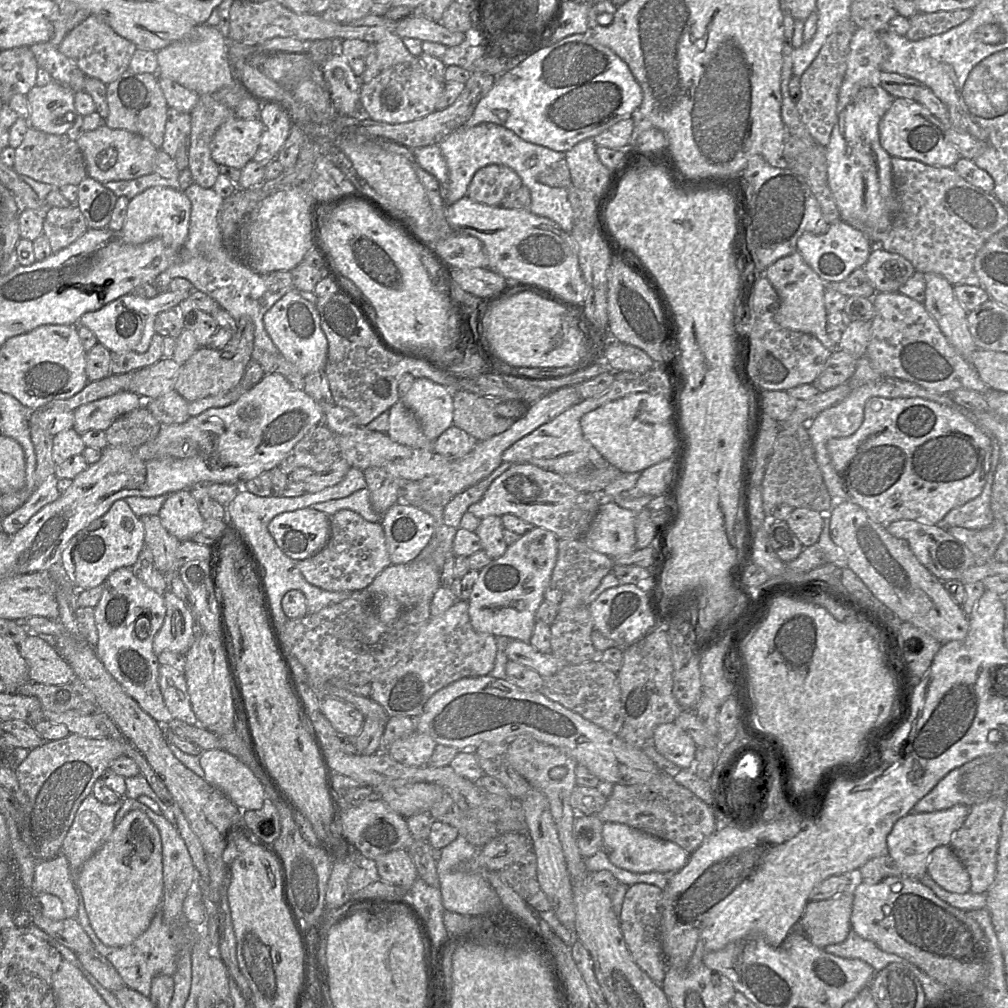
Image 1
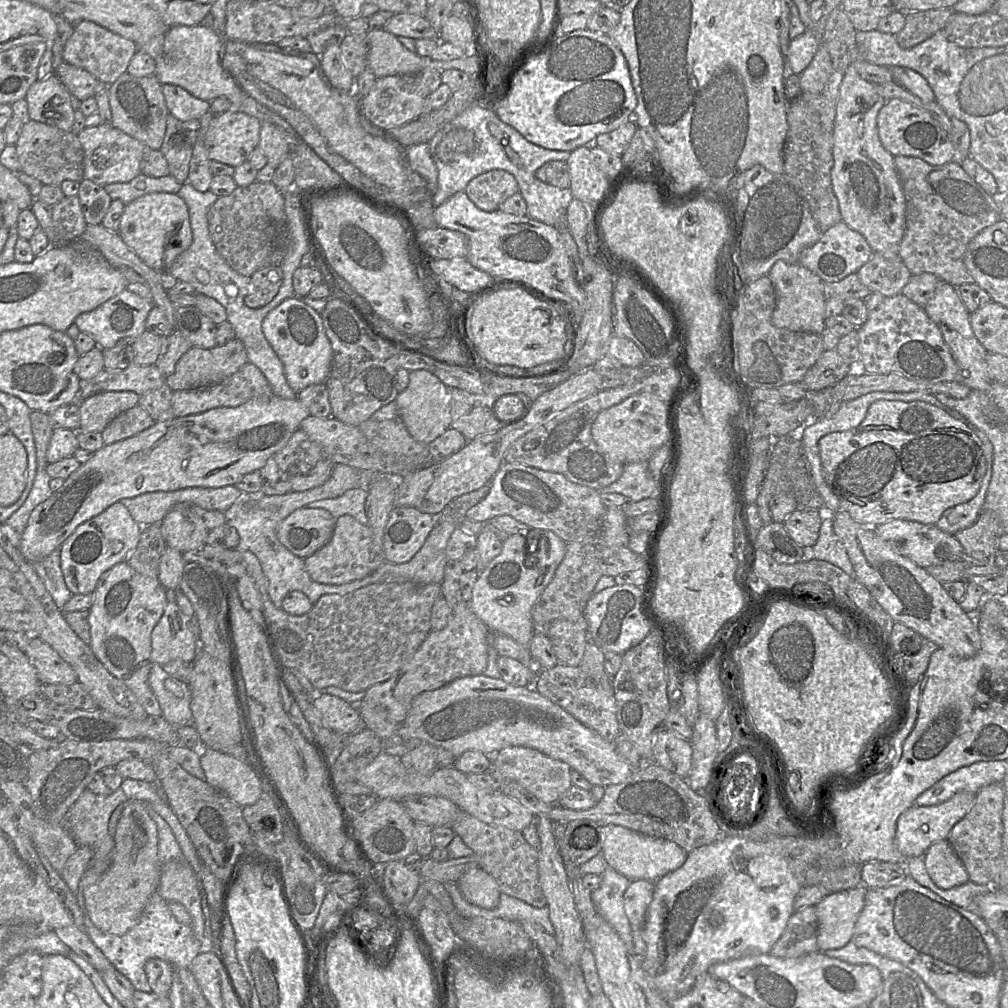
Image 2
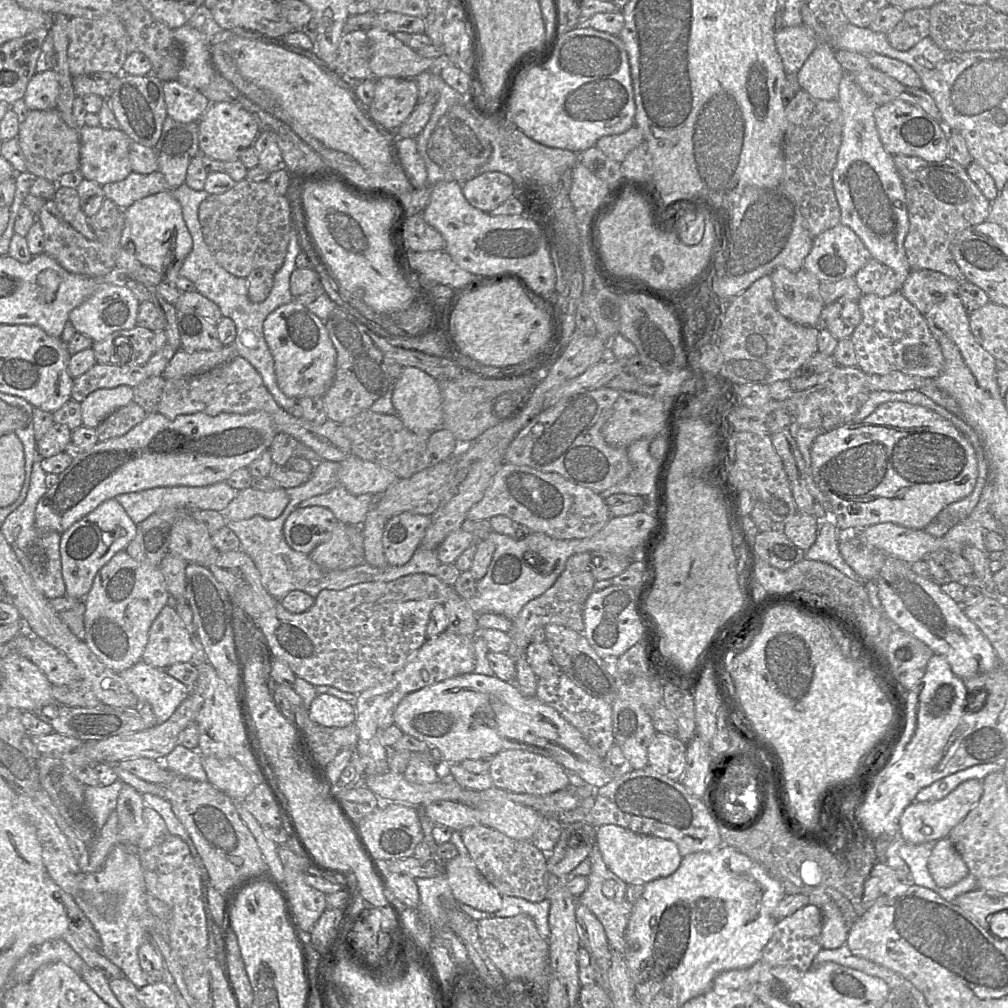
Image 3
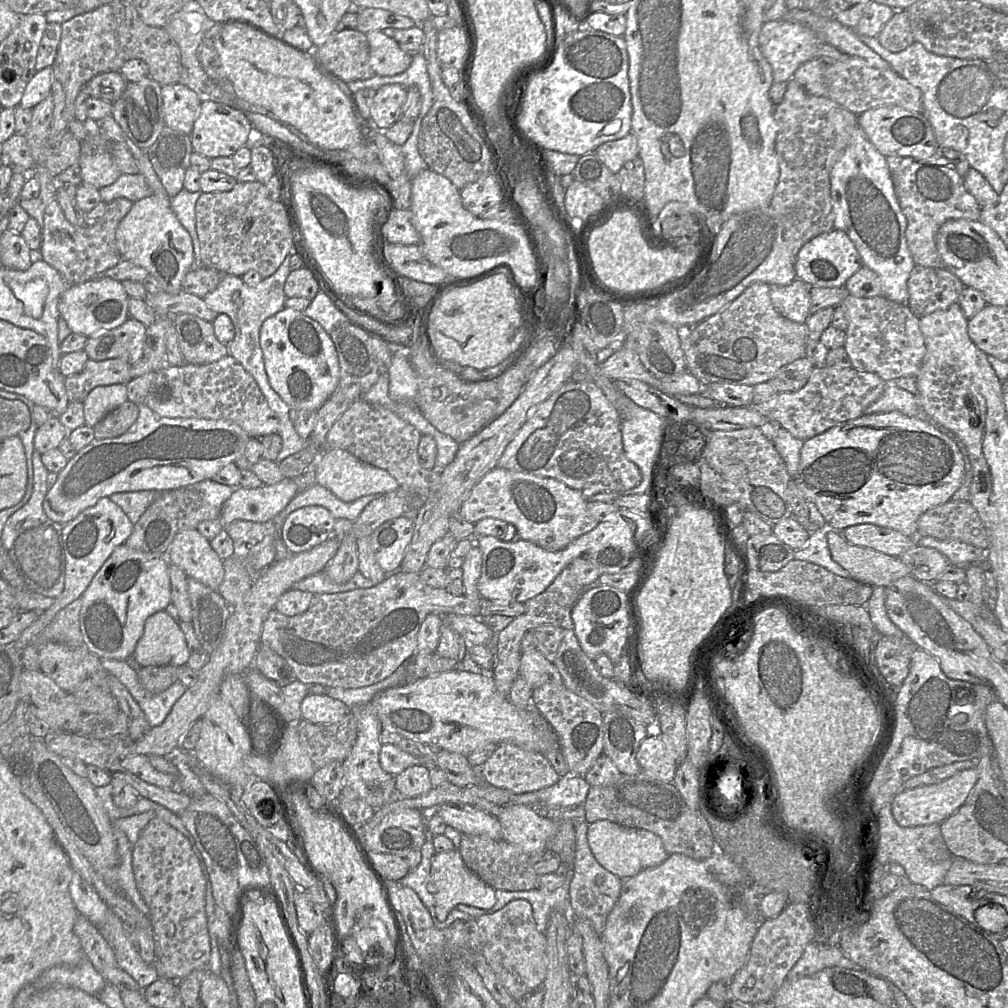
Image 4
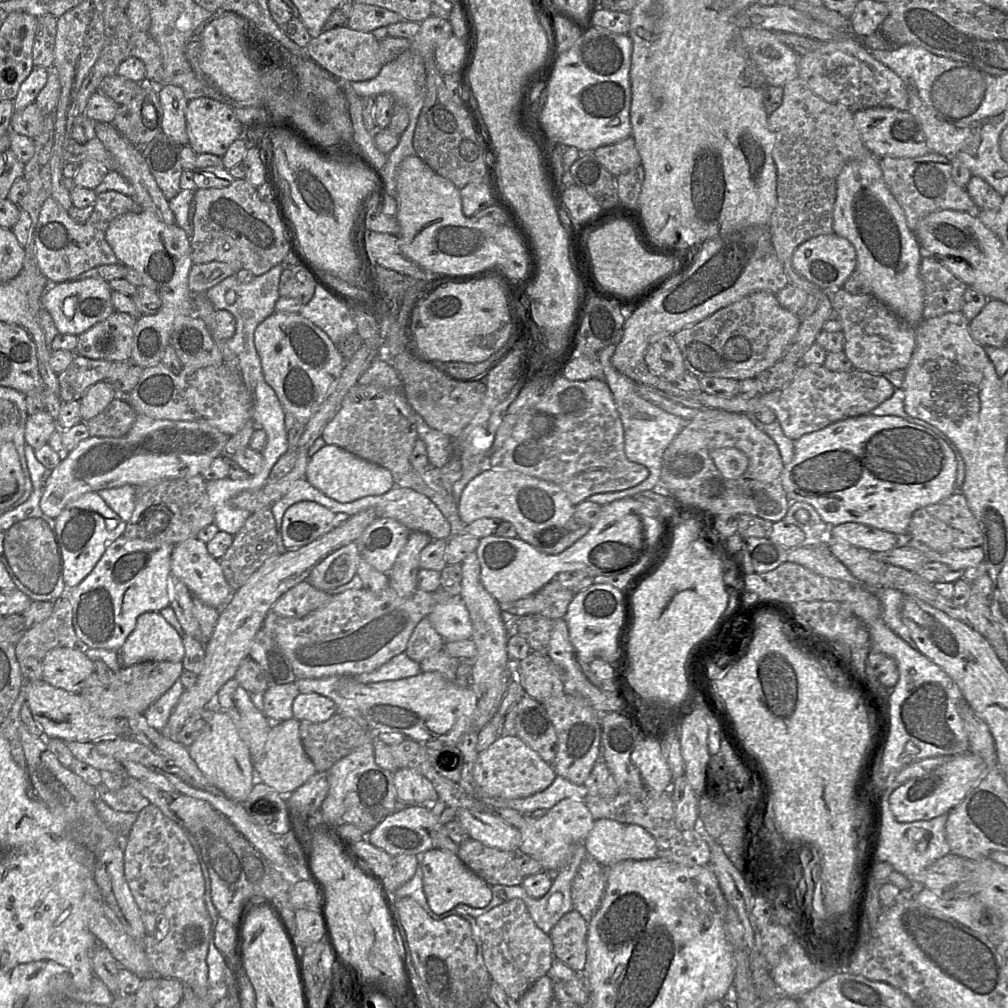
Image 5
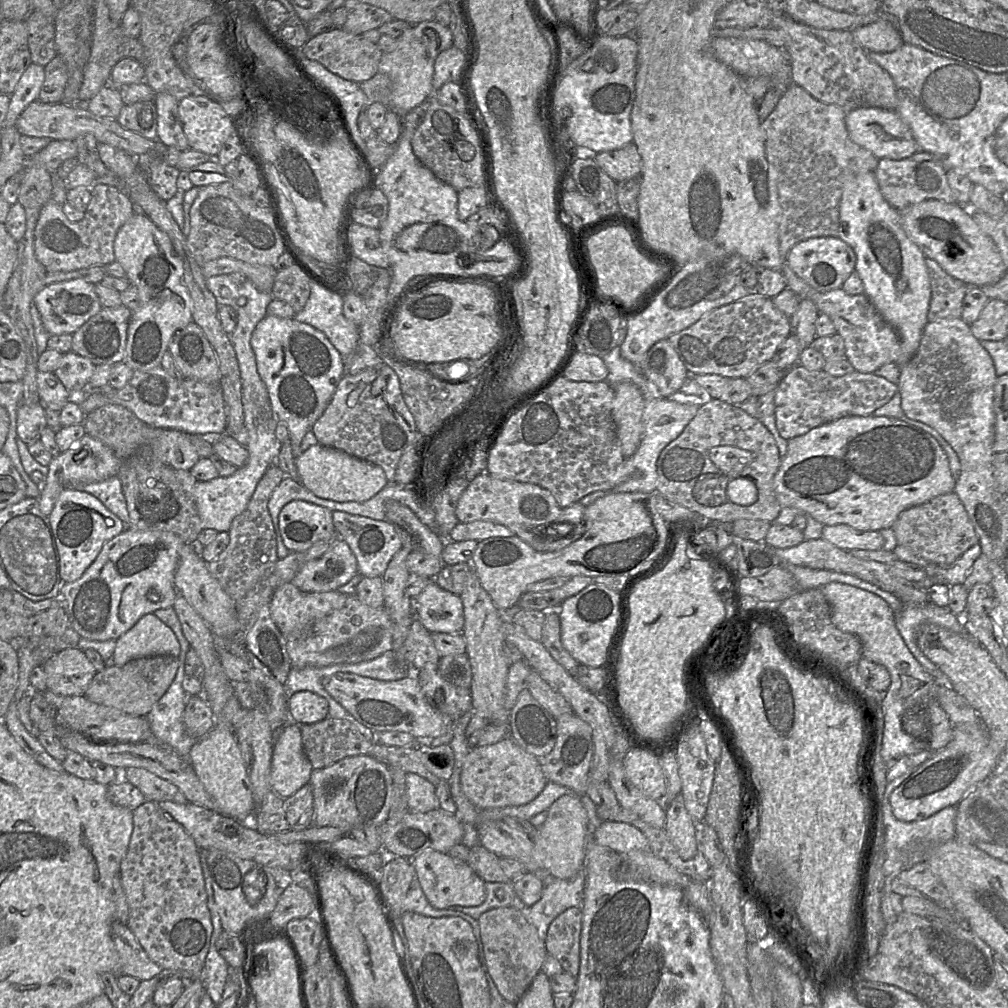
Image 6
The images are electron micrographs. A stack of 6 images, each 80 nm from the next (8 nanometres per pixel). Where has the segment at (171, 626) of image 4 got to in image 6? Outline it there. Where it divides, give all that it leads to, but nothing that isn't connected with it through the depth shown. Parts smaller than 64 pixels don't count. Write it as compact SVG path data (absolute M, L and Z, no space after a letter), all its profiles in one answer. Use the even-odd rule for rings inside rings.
M149 613L116 640L112 659L115 665L123 666L136 658L179 654L180 644L174 632L154 613Z

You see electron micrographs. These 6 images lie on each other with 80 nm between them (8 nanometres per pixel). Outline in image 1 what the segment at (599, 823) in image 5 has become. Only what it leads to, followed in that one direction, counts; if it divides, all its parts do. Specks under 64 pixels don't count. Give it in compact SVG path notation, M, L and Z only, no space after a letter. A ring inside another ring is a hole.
M607 822L603 825L603 850L610 862L632 873L670 872L683 868L689 860L690 854L677 844L654 837L645 832L621 823Z

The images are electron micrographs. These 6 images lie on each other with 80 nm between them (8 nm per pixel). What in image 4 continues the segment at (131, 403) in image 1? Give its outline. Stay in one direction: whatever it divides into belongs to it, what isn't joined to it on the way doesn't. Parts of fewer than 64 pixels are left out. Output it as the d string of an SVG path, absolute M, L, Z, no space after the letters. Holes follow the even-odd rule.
M125 384L97 386L92 389L83 403L85 424L94 427L108 413L127 401Z

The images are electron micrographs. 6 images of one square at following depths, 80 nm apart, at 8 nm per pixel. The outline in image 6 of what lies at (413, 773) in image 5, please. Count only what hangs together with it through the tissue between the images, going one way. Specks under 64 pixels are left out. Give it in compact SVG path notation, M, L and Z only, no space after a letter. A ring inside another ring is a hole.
M411 772L405 776L406 806L412 812L425 813L439 808L435 786L426 778Z

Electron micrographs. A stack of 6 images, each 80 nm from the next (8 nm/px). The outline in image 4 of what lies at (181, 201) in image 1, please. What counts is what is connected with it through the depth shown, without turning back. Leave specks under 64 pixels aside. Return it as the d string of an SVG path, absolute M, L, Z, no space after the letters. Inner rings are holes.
M155 195L133 202L116 230L116 246L123 260L146 269L169 294L182 291L182 281L194 267L191 237L170 207L171 198Z

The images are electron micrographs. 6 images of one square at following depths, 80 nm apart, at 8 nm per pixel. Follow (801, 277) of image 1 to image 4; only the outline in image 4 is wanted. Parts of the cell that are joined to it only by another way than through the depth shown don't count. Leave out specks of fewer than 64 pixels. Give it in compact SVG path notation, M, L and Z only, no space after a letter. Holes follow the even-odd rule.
M799 278L785 286L770 285L772 304L783 317L804 324L810 316L811 287Z

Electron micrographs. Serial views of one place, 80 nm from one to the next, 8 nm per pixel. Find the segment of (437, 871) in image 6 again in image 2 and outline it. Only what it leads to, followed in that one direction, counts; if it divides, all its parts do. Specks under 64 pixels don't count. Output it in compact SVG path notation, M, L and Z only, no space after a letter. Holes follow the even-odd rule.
M473 867L457 881L464 898L478 907L493 909L498 906L500 889L495 879L480 867Z

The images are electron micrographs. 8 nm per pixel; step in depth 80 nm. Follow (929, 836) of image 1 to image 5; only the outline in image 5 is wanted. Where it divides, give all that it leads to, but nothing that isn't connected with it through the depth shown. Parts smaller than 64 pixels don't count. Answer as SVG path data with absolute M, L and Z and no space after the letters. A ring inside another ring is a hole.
M965 753L951 757L942 765L896 788L890 795L891 811L901 823L931 820L949 813L975 788L984 773L985 762L978 755Z

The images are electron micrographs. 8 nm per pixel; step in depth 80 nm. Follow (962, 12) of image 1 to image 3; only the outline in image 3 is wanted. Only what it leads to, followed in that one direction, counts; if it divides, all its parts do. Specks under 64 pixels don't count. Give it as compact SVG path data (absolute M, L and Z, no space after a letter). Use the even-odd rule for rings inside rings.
M916 8L903 12L902 19L887 33L892 47L907 51L929 35L930 9Z

